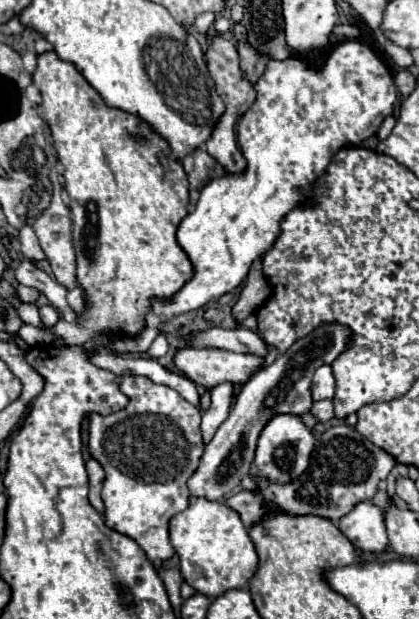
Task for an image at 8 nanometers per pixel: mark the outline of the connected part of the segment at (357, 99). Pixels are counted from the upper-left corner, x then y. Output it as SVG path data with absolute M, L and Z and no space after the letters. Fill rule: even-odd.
M346 40L346 42L340 42L338 46L334 46L322 60L318 66L306 62L304 58L300 56L290 56L286 60L270 60L264 68L264 74L262 78L256 82L256 102L246 110L246 114L240 118L238 122L238 144L240 144L240 150L246 158L246 170L244 172L238 172L238 174L224 174L222 178L214 178L212 182L208 182L202 192L200 192L200 200L196 204L196 210L190 212L178 226L178 232L176 232L176 238L178 238L178 244L182 246L182 250L188 254L188 258L192 260L194 264L194 278L178 292L174 294L172 300L152 300L152 312L160 318L160 320L166 320L168 316L174 316L174 314L184 314L184 312L190 312L190 310L196 310L196 308L202 308L204 304L208 304L210 300L214 298L220 298L222 294L226 292L232 292L236 286L240 286L252 266L254 260L262 258L272 246L274 242L278 240L278 234L280 234L280 222L282 218L294 210L294 208L300 208L300 206L316 206L316 194L314 194L314 182L318 178L322 178L326 174L326 168L328 164L332 162L334 154L346 146L346 144L362 144L366 138L374 136L380 128L380 124L384 122L386 116L390 116L394 112L394 80L392 80L392 74L388 72L388 68L384 66L384 62L362 42L358 40Z

